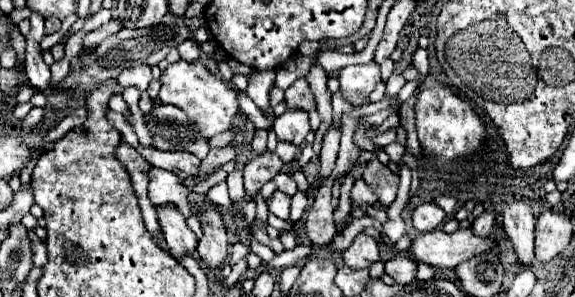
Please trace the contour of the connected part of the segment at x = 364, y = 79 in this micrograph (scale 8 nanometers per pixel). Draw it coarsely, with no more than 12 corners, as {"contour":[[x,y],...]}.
{"contour":[[346,66],[338,74],[340,90],[360,106],[380,80],[380,66]]}

